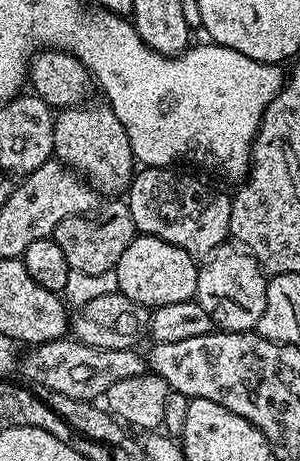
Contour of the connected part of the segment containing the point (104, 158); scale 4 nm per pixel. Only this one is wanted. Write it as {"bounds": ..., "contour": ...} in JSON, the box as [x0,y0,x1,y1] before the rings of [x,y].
{"bounds":[54,103,134,195],"contour":[[[85,103],[83,105],[73,105],[71,109],[62,109],[56,113],[56,122],[54,123],[54,157],[61,161],[69,169],[76,170],[97,194],[112,193],[108,195],[127,194],[128,186],[132,184],[134,176],[134,158],[132,148],[130,147],[130,135],[126,135],[126,127],[114,115],[111,105],[101,103],[101,105],[92,105]]]}

